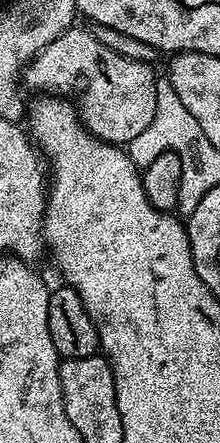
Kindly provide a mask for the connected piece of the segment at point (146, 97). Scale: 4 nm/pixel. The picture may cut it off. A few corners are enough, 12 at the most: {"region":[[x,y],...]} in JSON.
{"region":[[62,32],[24,67],[74,100],[84,127],[127,144],[156,115],[158,75]]}

